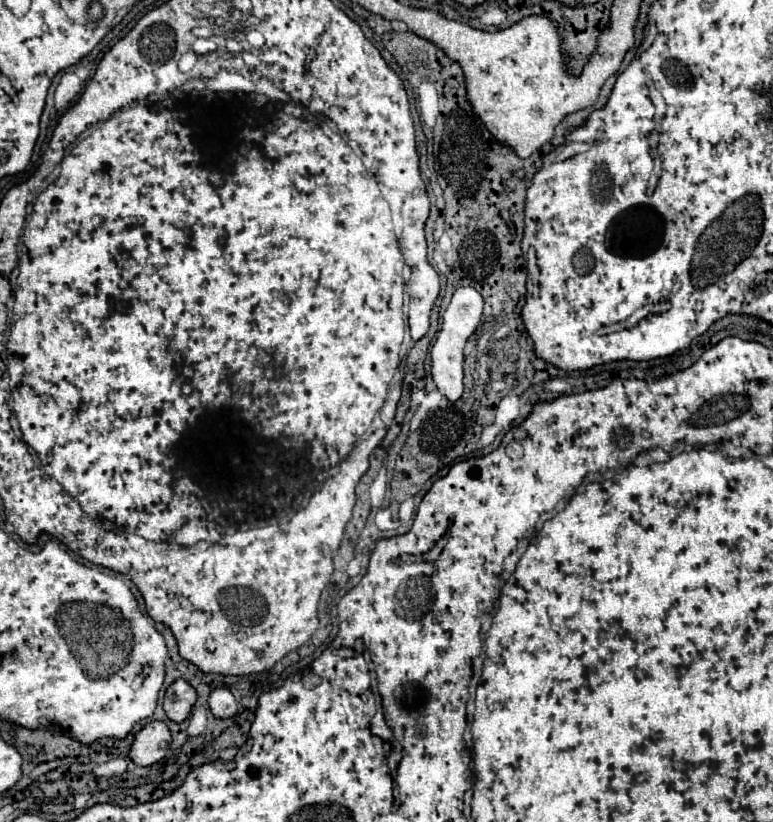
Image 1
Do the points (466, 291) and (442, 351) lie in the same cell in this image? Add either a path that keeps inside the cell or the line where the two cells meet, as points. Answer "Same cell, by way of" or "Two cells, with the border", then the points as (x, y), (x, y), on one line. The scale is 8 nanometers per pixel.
Same cell, by way of (455, 322)

